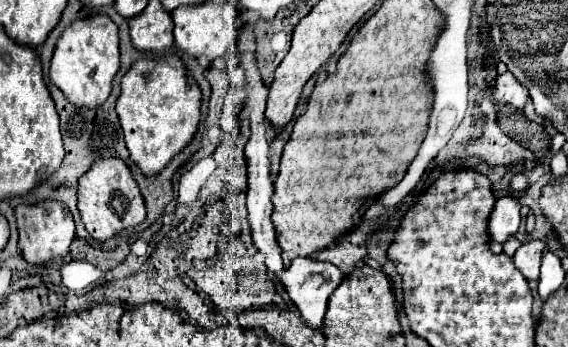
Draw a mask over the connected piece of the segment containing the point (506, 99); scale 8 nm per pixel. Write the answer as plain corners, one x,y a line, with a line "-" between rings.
509,71
503,73
503,75
499,75
494,86
488,87
487,91
485,89
477,95
476,102
478,105
486,98
486,94
495,103
499,103
499,105
513,105
517,109
523,109
525,103
529,101
527,89

